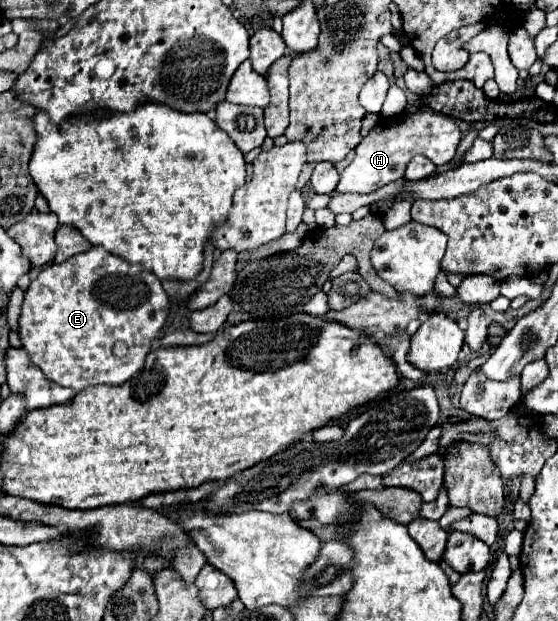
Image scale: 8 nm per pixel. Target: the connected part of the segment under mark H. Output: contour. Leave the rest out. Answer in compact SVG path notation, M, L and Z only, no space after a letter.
M421 109L417 113L403 113L399 117L381 121L369 135L355 147L355 159L345 167L339 179L339 193L371 193L379 187L403 177L407 163L415 155L429 157L435 165L445 165L453 159L457 143L463 133L453 117L443 117L433 109Z

